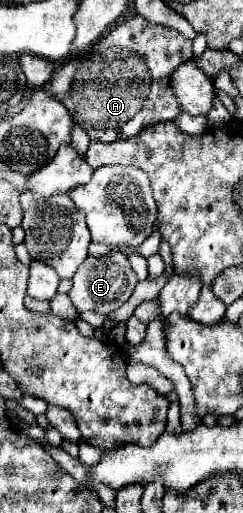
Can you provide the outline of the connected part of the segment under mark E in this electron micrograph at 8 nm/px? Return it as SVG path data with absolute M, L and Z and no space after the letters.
M109 251L107 255L87 255L87 259L81 263L81 267L77 269L71 281L73 281L73 287L69 291L69 297L75 303L77 311L97 311L107 315L109 311L115 311L129 299L129 295L135 289L137 275L133 273L123 253Z

